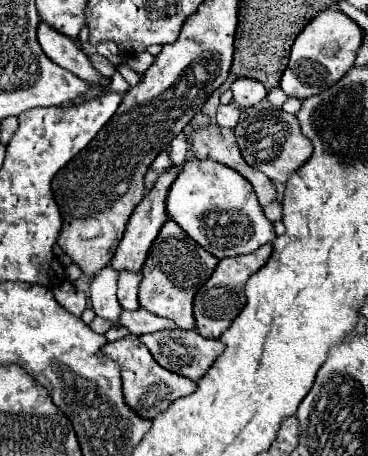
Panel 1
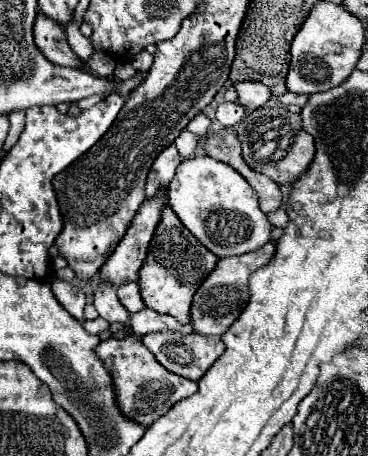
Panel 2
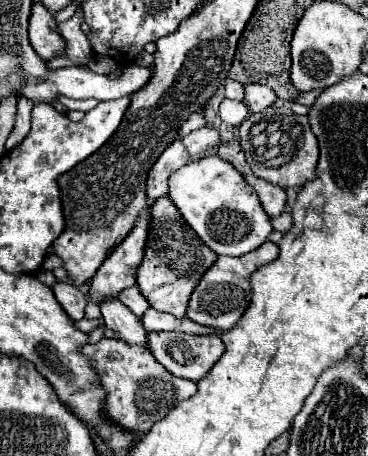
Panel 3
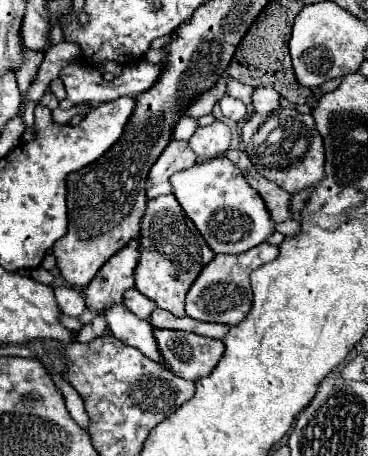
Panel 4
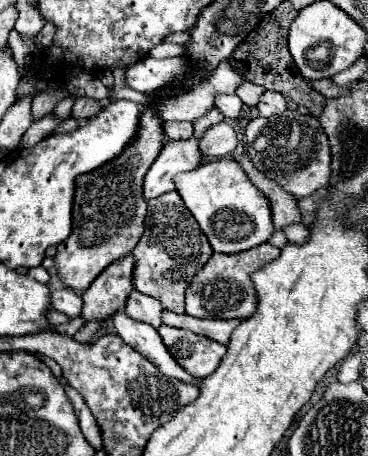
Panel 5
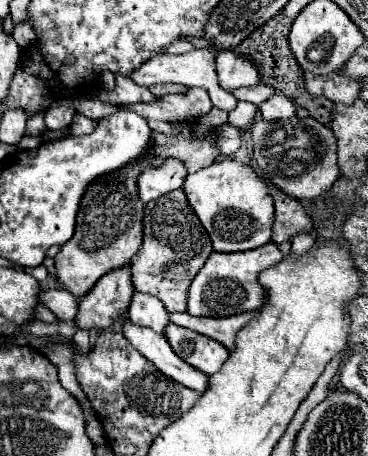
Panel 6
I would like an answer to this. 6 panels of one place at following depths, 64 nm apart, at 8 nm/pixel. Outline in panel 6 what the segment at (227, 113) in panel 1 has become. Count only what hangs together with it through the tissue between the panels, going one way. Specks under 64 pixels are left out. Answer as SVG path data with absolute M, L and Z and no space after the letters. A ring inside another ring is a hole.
M204 48L204 50L192 50L188 54L160 54L154 56L152 60L148 60L144 64L144 68L140 68L140 72L132 72L130 76L136 84L140 86L152 86L152 84L162 84L162 82L176 82L176 84L184 84L184 86L196 86L196 88L204 88L212 100L212 104L220 110L230 112L236 106L236 98L232 94L228 94L224 88L220 88L218 78L216 78L216 52L212 48Z

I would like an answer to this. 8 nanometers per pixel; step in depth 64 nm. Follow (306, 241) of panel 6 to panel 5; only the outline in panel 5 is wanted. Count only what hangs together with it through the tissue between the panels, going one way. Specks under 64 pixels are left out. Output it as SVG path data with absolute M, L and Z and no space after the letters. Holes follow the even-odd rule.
M292 226L292 228L284 228L284 234L288 238L288 242L292 244L304 244L310 236L308 236L308 228L306 226Z

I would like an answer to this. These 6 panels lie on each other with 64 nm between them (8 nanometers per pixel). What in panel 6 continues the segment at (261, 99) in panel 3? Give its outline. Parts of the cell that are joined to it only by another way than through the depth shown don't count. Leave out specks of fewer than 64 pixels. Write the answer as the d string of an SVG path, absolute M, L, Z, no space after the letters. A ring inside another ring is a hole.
M274 94L264 104L260 104L260 112L262 112L264 120L282 120L282 118L296 116L296 106L286 96Z

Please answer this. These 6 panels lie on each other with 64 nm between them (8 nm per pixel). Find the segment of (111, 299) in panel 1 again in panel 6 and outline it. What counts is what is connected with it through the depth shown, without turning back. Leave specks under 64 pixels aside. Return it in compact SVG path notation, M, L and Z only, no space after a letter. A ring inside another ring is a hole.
M124 322L122 332L132 342L132 346L140 354L144 354L162 374L166 374L168 378L188 386L190 390L206 392L210 376L206 376L204 372L196 370L194 366L184 362L180 356L176 356L164 336L152 332L150 328L134 326L132 322Z

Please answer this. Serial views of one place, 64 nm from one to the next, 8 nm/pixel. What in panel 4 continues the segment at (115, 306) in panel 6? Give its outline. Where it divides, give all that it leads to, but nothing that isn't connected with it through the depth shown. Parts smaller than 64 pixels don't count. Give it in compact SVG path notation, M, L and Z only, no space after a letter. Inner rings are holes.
M132 240L120 256L112 256L104 268L86 286L86 308L104 314L110 306L122 304L122 296L128 288L134 288L134 268L138 264L138 240Z

